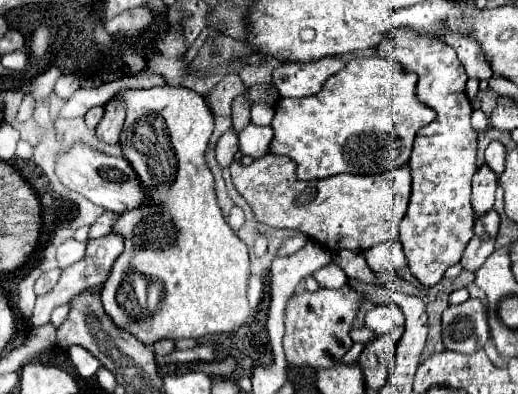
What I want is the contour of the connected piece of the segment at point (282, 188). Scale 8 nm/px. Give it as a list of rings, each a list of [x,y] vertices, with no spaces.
[[[265,155],[265,159],[253,161],[249,167],[243,167],[239,161],[231,163],[231,177],[235,189],[245,197],[245,201],[255,211],[255,219],[269,227],[277,229],[299,229],[309,239],[329,249],[329,253],[339,253],[343,249],[363,253],[377,243],[391,241],[399,237],[399,223],[407,213],[411,197],[411,171],[409,165],[387,171],[383,175],[333,175],[317,181],[299,181],[295,177],[295,163],[287,157]]]

